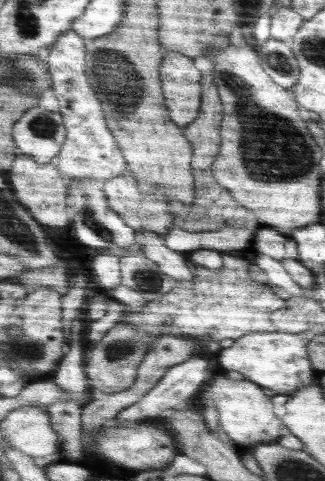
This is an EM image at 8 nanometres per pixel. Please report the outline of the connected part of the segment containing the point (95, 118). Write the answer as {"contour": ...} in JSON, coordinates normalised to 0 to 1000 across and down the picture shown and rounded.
{"contour":[[[203,67],[203,75],[185,75],[163,98],[123,112],[148,133],[151,150],[163,160],[160,185],[178,206],[178,229],[194,241],[200,266],[209,270],[200,299],[188,306],[188,316],[172,324],[169,335],[178,339],[188,364],[218,385],[231,385],[234,370],[252,374],[265,370],[262,383],[243,385],[289,383],[271,378],[283,370],[302,374],[295,383],[308,383],[308,374],[345,372],[345,366],[363,366],[369,358],[388,353],[388,337],[369,320],[369,308],[320,249],[314,214],[283,187],[283,173],[265,146],[258,100],[258,83],[234,67]]]}

